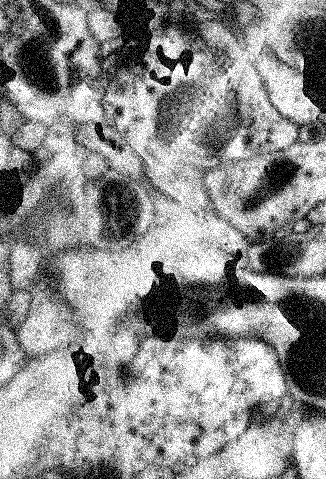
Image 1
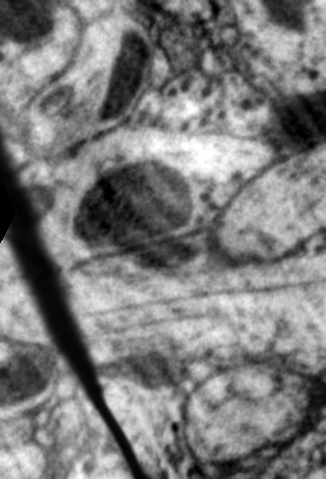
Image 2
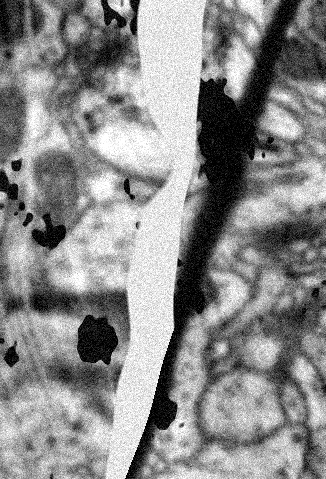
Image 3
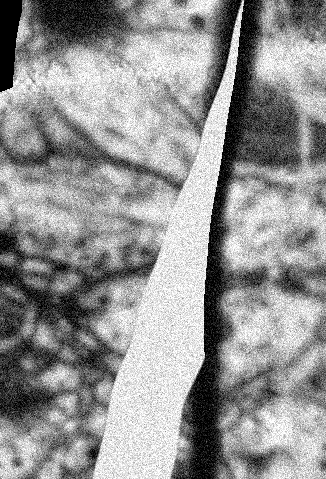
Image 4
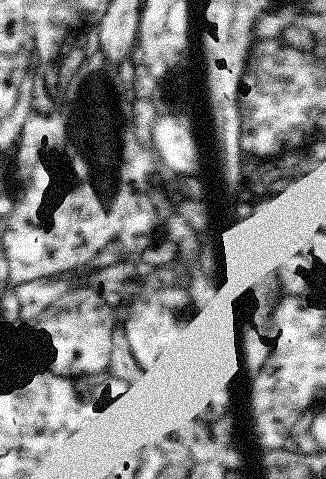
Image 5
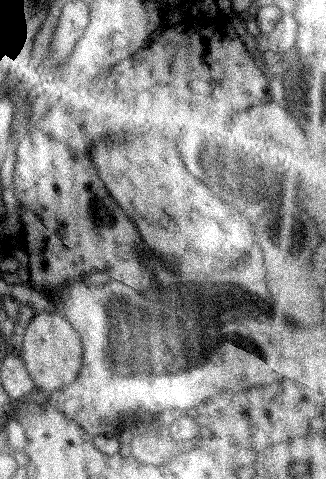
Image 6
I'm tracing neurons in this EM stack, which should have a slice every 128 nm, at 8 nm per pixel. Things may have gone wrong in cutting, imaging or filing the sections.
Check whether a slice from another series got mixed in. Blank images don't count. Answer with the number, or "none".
5

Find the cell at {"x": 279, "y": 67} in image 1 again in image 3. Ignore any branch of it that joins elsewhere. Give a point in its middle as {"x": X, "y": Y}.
{"x": 275, "y": 119}

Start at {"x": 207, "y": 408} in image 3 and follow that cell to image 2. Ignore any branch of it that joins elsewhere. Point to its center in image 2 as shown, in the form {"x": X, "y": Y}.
{"x": 243, "y": 410}

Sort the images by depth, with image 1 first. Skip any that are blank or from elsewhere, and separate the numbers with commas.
1, 3, 6, 4, 2

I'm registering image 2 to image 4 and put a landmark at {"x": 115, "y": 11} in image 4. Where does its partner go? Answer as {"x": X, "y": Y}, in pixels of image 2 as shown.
{"x": 311, "y": 116}

